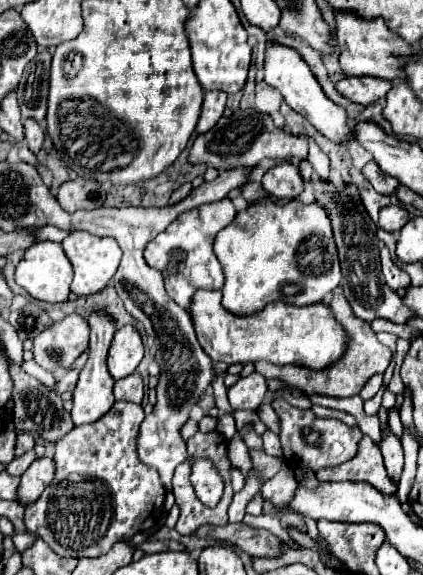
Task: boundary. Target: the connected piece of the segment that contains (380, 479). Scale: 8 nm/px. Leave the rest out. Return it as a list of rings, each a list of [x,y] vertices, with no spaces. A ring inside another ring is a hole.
[[[364,435],[362,441],[358,443],[358,451],[354,459],[336,465],[336,467],[326,467],[316,471],[318,481],[364,481],[382,491],[384,495],[394,495],[398,485],[390,479],[382,453],[378,445]]]

